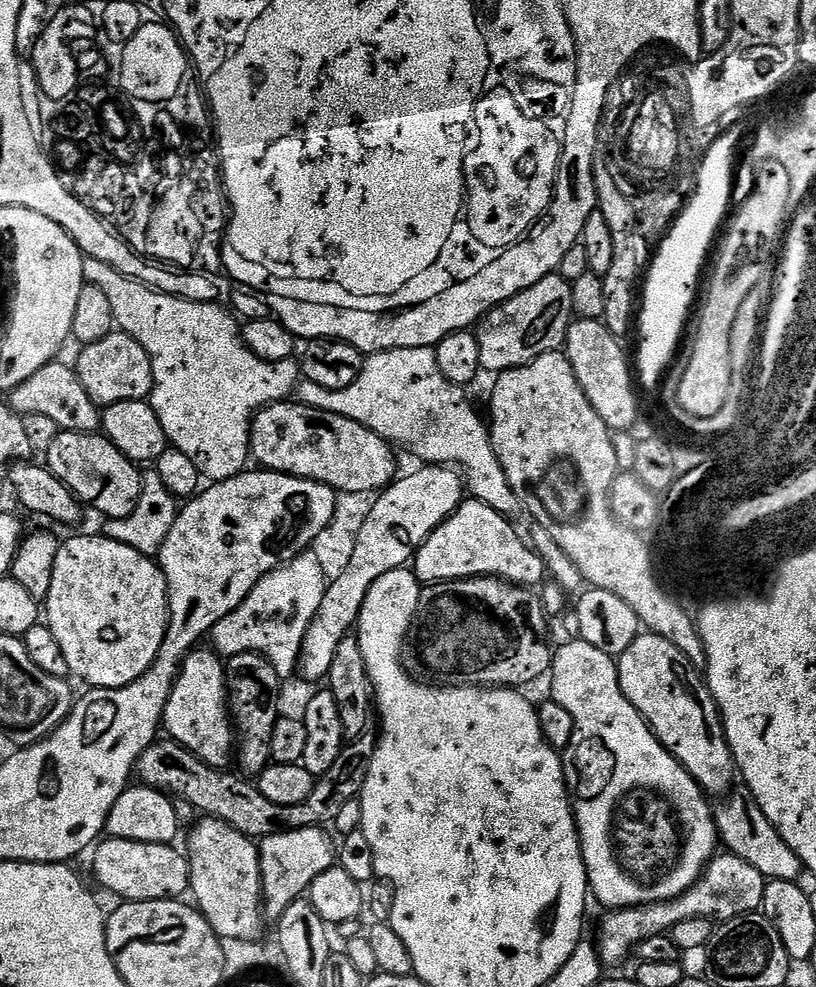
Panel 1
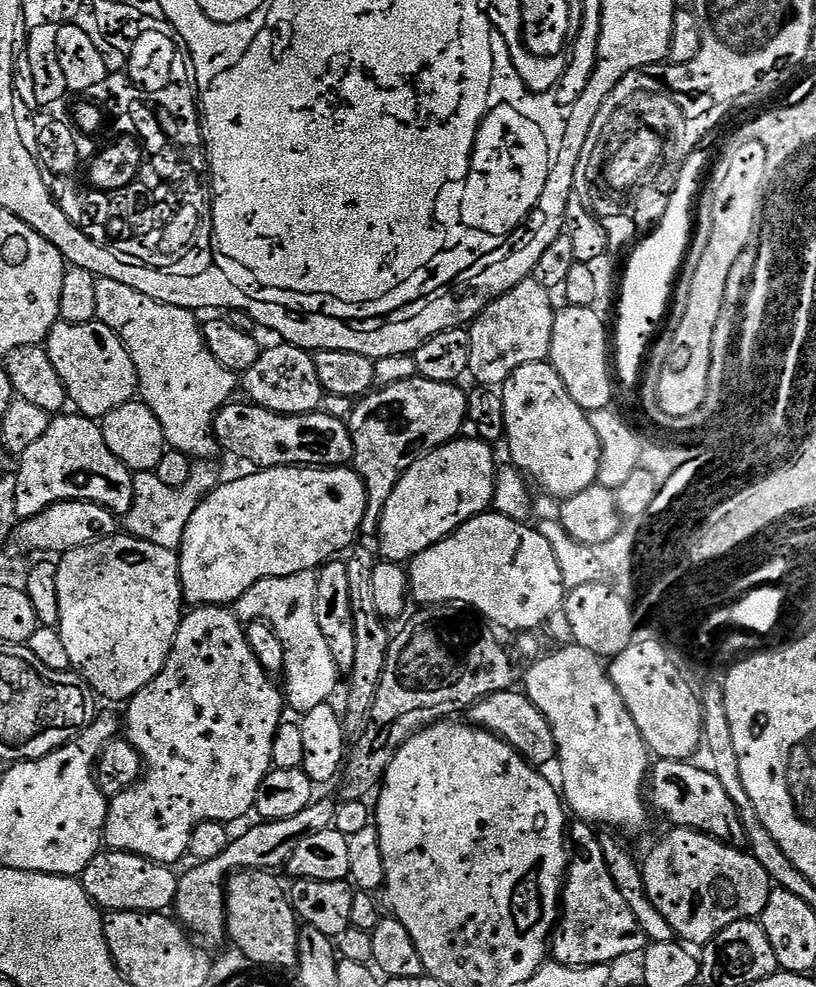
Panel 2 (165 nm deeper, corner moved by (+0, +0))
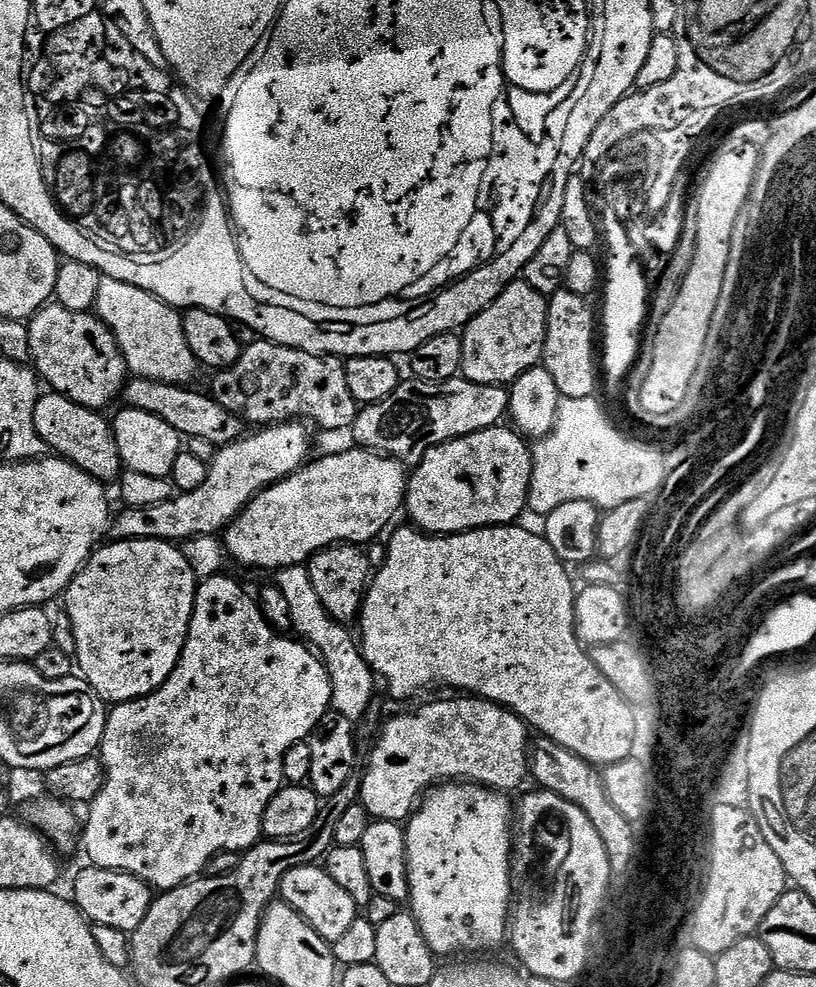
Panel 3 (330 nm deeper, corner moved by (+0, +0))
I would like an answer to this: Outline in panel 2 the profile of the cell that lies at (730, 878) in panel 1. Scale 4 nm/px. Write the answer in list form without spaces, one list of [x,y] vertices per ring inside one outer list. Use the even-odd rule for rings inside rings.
[[[673,827],[670,831],[672,832],[666,833],[661,838],[660,844],[653,846],[652,853],[642,860],[644,894],[650,898],[650,902],[658,910],[658,914],[662,914],[662,918],[666,918],[666,922],[670,922],[677,937],[685,945],[709,944],[718,933],[726,930],[726,926],[739,920],[755,920],[762,915],[774,883],[750,851],[743,847],[724,844],[722,841],[694,829]]]

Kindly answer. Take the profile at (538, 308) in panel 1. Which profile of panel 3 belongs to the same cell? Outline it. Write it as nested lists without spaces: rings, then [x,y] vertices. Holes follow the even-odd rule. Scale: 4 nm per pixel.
[[[517,278],[496,295],[492,304],[464,325],[460,336],[460,372],[474,383],[511,385],[522,373],[541,363],[548,302],[523,278]]]

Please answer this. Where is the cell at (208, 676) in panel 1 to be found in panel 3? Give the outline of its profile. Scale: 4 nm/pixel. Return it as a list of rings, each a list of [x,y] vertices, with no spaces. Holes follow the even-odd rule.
[[[212,576],[209,580],[199,581],[188,632],[184,636],[184,647],[180,649],[180,657],[172,672],[149,696],[127,700],[124,704],[115,705],[108,712],[104,737],[98,749],[100,760],[104,763],[104,784],[101,785],[99,794],[92,799],[92,803],[87,805],[88,821],[85,819],[82,824],[82,848],[84,844],[84,852],[88,855],[87,863],[91,867],[134,874],[134,878],[146,882],[149,888],[169,892],[179,884],[187,884],[189,880],[197,879],[216,852],[240,854],[261,839],[260,819],[264,807],[285,783],[282,770],[285,750],[292,744],[307,741],[312,727],[329,711],[332,699],[332,686],[320,658],[307,643],[291,635],[284,635],[288,634],[281,634],[264,621],[253,597],[249,593],[247,596],[230,577]]]

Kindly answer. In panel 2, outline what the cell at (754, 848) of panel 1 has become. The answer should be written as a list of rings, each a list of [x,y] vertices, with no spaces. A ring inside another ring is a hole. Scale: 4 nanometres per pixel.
[[[659,759],[650,770],[648,800],[651,807],[664,814],[675,827],[704,832],[732,847],[747,845],[743,822],[722,782],[714,773],[700,770],[689,761]]]

